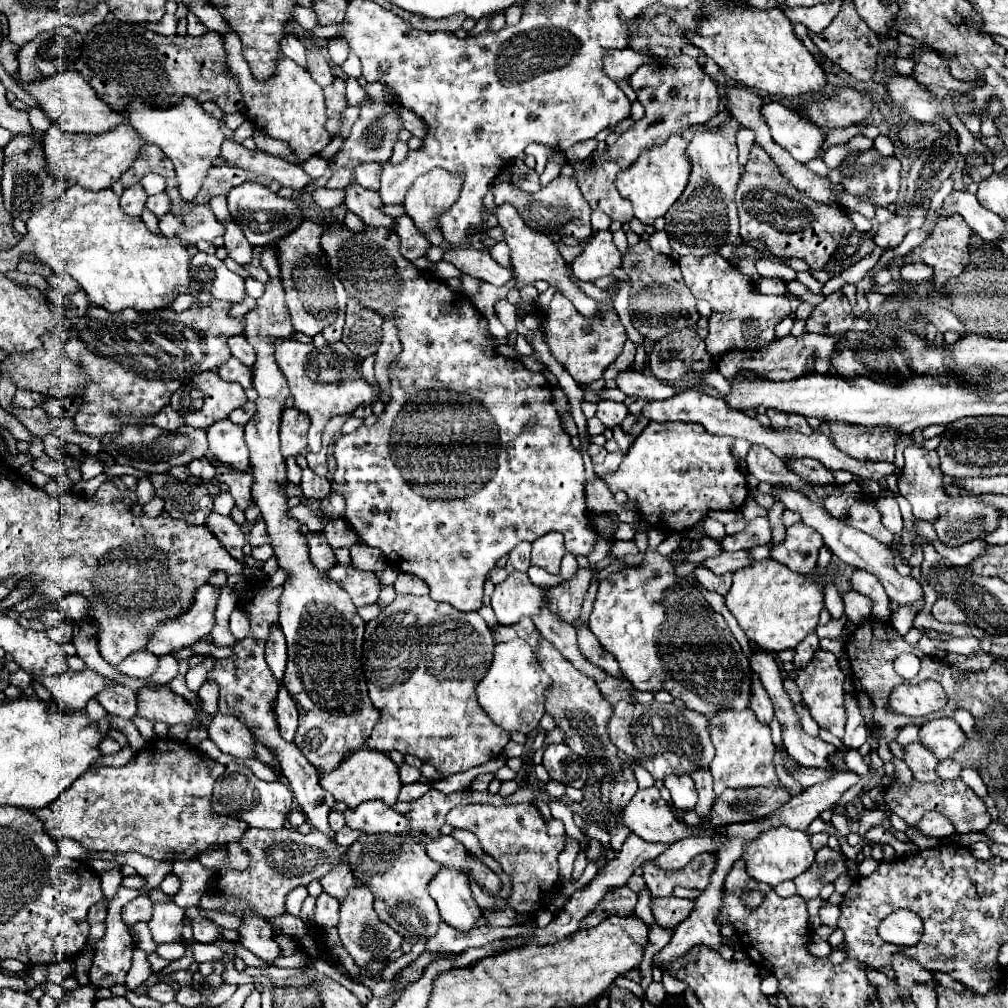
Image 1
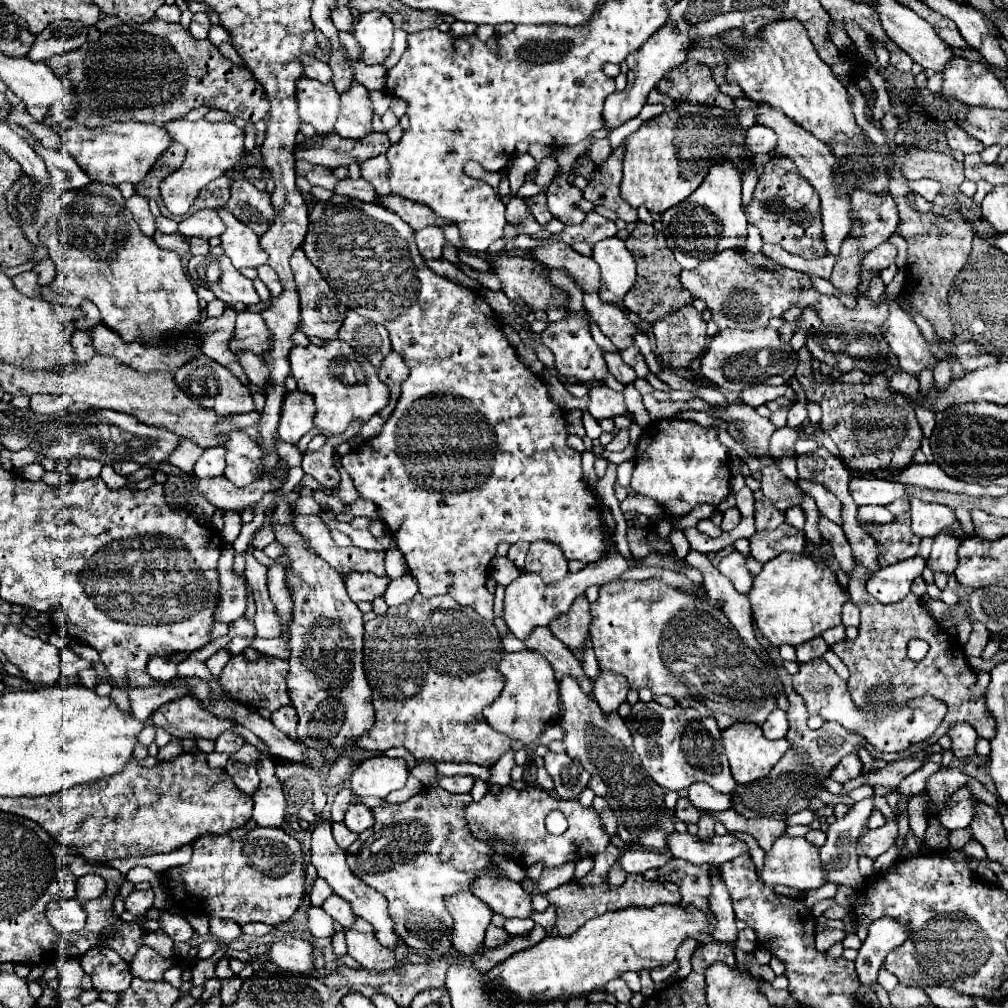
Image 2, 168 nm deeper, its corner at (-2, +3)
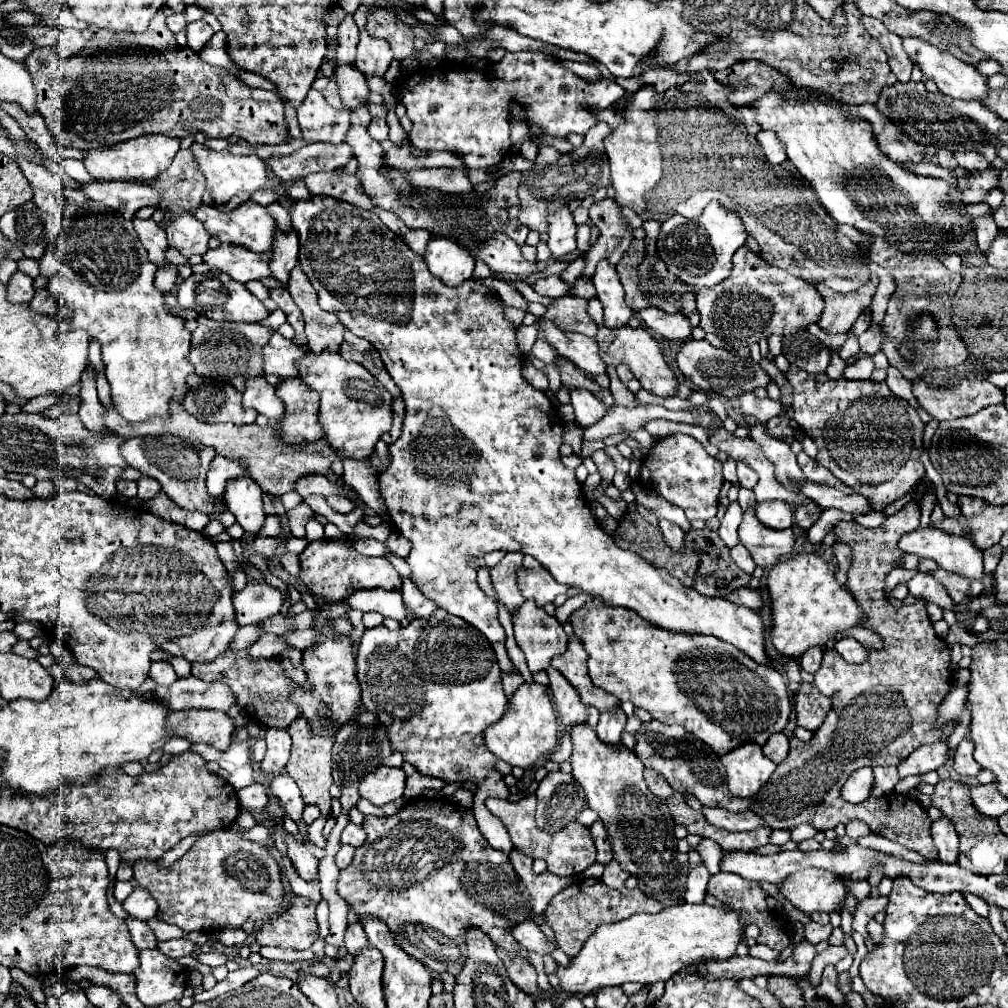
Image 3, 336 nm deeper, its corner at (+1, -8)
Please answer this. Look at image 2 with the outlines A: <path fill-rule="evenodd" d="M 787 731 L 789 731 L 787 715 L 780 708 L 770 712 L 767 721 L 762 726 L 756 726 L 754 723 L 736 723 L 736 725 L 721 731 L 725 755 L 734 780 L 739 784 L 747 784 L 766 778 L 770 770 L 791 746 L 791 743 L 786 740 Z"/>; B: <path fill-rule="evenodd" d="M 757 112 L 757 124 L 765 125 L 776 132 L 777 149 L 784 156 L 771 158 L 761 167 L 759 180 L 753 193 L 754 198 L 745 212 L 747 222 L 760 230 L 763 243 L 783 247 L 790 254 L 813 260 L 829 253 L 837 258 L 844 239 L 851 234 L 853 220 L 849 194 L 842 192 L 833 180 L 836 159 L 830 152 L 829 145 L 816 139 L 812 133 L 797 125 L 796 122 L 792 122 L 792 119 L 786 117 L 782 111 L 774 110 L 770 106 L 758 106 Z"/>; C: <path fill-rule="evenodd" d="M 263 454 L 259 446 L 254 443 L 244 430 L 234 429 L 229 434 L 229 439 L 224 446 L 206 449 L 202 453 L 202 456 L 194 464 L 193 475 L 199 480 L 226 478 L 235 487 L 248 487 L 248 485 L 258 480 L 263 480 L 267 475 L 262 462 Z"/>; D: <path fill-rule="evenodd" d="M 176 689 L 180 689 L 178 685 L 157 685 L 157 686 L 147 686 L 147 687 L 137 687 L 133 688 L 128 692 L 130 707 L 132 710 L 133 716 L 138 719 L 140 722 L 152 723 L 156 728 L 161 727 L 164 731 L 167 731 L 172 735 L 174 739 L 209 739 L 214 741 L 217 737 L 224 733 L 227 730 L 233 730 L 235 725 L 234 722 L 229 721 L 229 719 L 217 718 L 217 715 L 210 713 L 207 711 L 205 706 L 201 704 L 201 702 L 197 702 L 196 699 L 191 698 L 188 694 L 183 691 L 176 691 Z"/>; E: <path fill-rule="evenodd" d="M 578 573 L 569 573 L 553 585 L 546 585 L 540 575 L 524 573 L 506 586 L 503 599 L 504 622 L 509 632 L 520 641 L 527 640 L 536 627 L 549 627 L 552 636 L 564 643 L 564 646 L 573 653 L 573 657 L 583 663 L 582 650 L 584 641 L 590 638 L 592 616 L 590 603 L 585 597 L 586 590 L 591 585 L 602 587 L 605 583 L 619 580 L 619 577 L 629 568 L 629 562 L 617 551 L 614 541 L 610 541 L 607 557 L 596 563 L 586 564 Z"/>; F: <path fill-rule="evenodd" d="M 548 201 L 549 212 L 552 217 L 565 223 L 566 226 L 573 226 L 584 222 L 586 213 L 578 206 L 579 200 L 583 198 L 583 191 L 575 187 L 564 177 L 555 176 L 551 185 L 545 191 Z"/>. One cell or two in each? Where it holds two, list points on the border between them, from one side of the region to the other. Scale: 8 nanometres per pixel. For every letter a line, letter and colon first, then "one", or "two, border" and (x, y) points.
A: two, border (761, 726), (761, 731), (766, 737), (770, 739), (785, 738)
B: two, border (784, 156), (791, 160), (796, 171), (818, 196), (822, 241), (828, 252)
C: two, border (223, 446), (225, 449), (224, 477)
D: two, border (186, 694), (162, 704), (150, 716), (150, 720)
E: two, border (584, 596), (578, 596), (569, 608), (558, 615), (549, 626)
F: one

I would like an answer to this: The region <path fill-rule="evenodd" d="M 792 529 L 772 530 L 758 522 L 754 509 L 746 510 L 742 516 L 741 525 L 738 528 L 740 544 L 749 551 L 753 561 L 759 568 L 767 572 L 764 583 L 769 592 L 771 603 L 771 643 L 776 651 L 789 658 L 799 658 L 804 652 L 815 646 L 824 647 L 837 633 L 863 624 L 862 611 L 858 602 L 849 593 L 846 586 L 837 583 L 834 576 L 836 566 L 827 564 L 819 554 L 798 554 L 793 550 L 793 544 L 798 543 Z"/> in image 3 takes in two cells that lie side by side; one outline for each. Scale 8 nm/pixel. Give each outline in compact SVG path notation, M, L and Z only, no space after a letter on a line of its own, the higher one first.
M754 509L746 510L738 528L740 544L749 551L753 561L765 572L795 554L793 544L798 543L792 529L772 530L758 522Z
M798 552L773 566L764 580L773 617L771 643L779 654L789 658L799 658L815 646L825 648L837 633L863 624L858 602L836 581L835 564L827 564L819 554Z

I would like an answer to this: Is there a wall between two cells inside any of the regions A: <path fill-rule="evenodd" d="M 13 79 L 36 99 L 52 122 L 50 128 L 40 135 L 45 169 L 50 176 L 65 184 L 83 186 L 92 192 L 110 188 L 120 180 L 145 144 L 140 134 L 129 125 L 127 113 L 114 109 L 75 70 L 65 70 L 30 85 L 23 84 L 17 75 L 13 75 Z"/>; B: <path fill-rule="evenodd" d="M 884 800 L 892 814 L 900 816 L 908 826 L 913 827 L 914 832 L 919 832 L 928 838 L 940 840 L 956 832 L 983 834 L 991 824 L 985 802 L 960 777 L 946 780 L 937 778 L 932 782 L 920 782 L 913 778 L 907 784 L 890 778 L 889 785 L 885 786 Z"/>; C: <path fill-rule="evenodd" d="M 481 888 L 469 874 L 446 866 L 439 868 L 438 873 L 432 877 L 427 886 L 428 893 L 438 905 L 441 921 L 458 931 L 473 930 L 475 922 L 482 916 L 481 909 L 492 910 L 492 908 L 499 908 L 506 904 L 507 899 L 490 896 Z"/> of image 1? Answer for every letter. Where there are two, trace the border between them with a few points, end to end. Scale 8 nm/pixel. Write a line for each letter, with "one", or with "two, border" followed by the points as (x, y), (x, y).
A: two, border (52, 123), (67, 132), (84, 133), (101, 133), (122, 123), (127, 123)
B: two, border (913, 827), (928, 811), (934, 810), (941, 813), (957, 831)
C: two, border (469, 875), (467, 877), (467, 884), (470, 893), (481, 908)

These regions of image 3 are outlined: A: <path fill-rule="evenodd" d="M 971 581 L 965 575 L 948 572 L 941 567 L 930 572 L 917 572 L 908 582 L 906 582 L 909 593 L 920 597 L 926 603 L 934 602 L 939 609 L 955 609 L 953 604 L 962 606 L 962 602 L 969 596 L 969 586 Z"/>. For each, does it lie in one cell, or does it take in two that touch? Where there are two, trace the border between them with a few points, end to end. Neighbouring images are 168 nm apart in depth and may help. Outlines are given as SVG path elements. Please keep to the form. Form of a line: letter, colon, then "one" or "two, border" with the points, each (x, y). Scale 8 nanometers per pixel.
A: two, border (931, 573), (944, 588), (954, 603)

